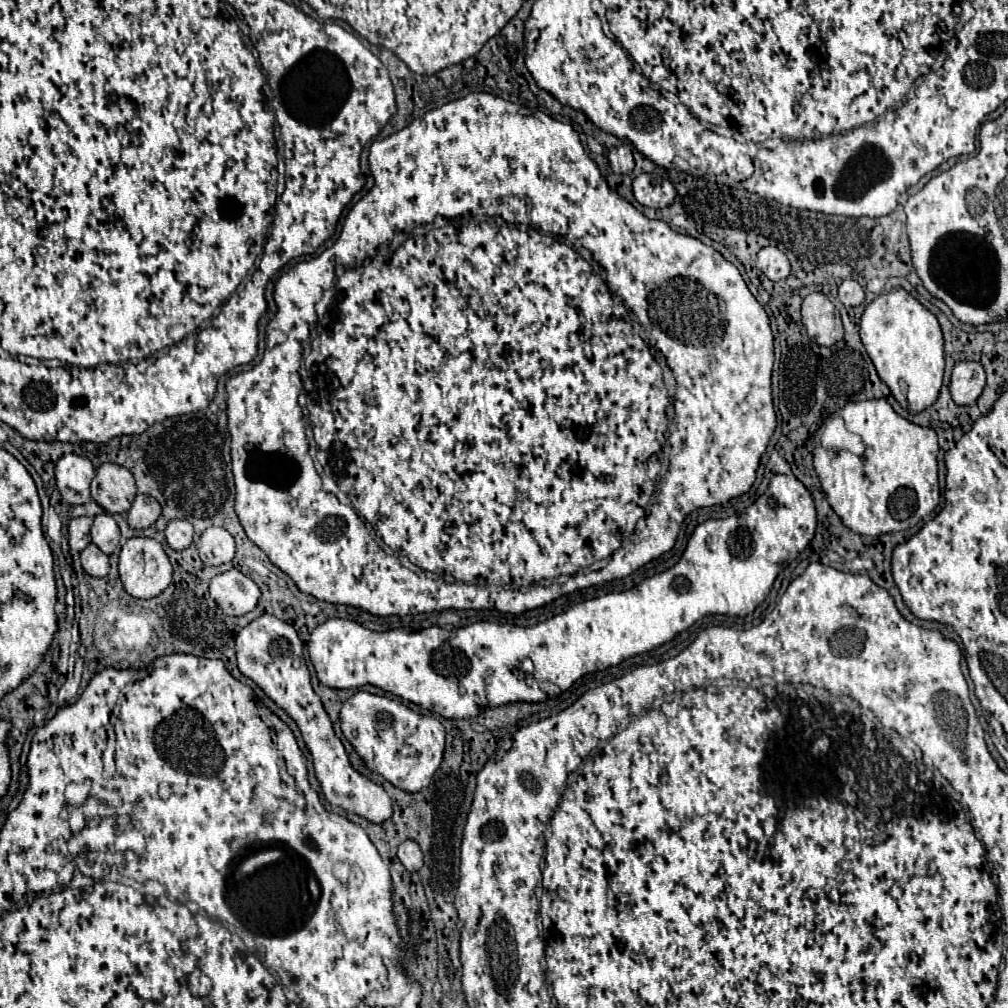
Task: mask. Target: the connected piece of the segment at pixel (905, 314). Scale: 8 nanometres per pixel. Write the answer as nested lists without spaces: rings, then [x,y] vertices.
[[[903,288],[875,296],[861,316],[859,334],[879,378],[889,386],[903,408],[921,412],[937,400],[945,366],[943,334],[935,314],[931,314],[919,300]]]

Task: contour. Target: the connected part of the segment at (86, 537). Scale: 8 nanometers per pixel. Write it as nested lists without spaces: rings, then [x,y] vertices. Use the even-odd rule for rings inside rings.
[[[79,516],[79,518],[73,518],[67,526],[69,530],[69,546],[77,552],[81,552],[87,544],[91,544],[91,534],[89,534],[89,528],[91,528],[91,518],[89,516]]]

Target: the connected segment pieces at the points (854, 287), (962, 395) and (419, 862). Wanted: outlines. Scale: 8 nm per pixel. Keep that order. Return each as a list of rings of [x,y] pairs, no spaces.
[[[847,278],[839,286],[839,300],[845,306],[859,306],[865,300],[865,292],[863,292],[863,288],[861,288],[859,282]]]
[[[963,360],[955,364],[951,374],[951,384],[949,384],[955,404],[961,406],[973,404],[981,396],[983,386],[985,386],[985,370],[979,362]]]
[[[405,840],[399,844],[399,852],[397,852],[401,864],[409,870],[409,872],[417,872],[423,866],[423,854],[421,848],[415,840]]]

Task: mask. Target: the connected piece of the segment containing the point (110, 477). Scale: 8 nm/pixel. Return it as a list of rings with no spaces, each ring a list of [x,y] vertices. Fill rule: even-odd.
[[[101,464],[91,482],[91,498],[109,514],[129,512],[135,498],[135,478],[119,464]]]

